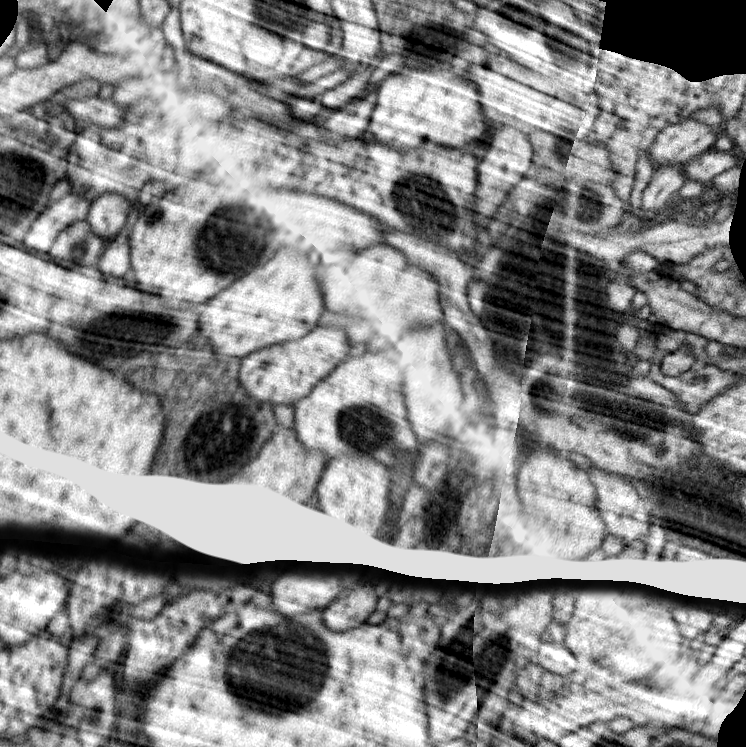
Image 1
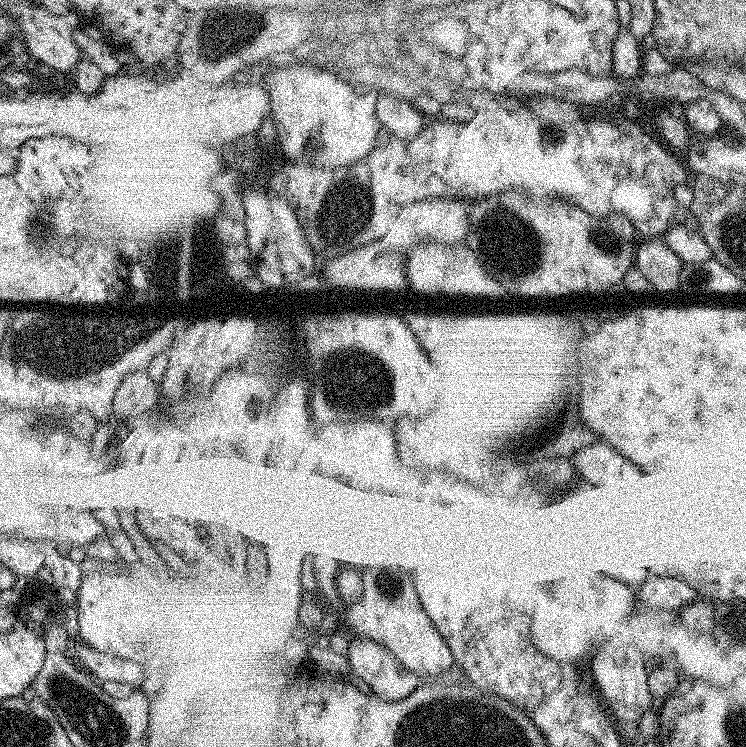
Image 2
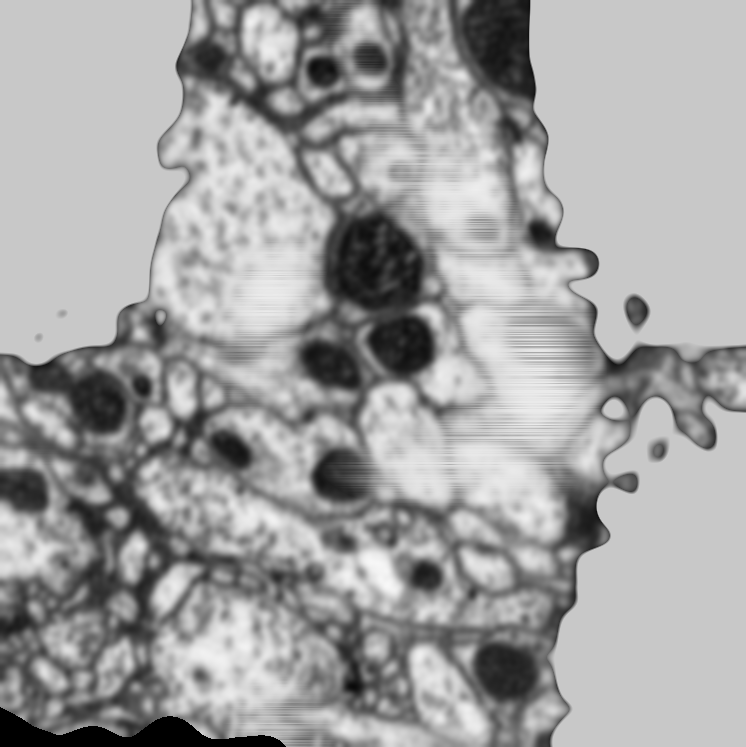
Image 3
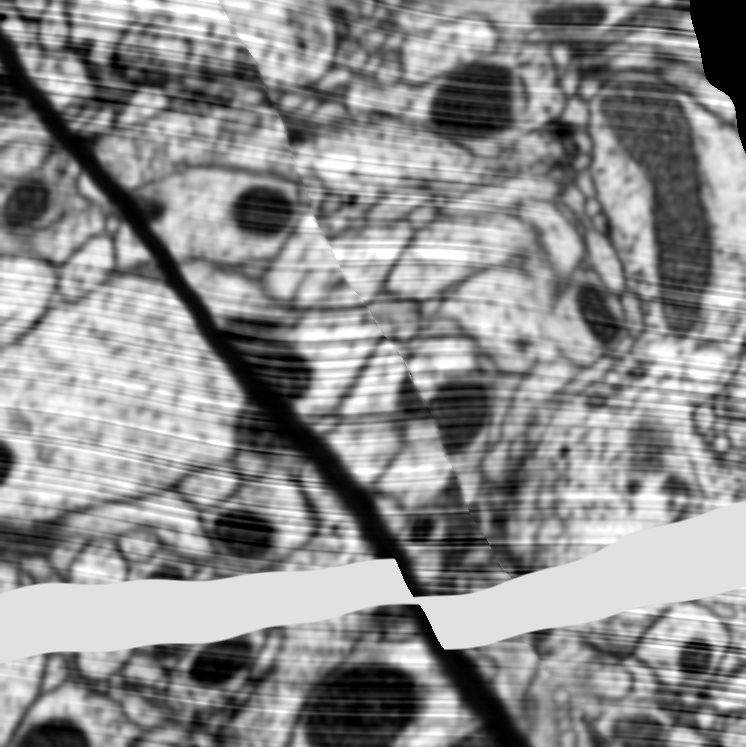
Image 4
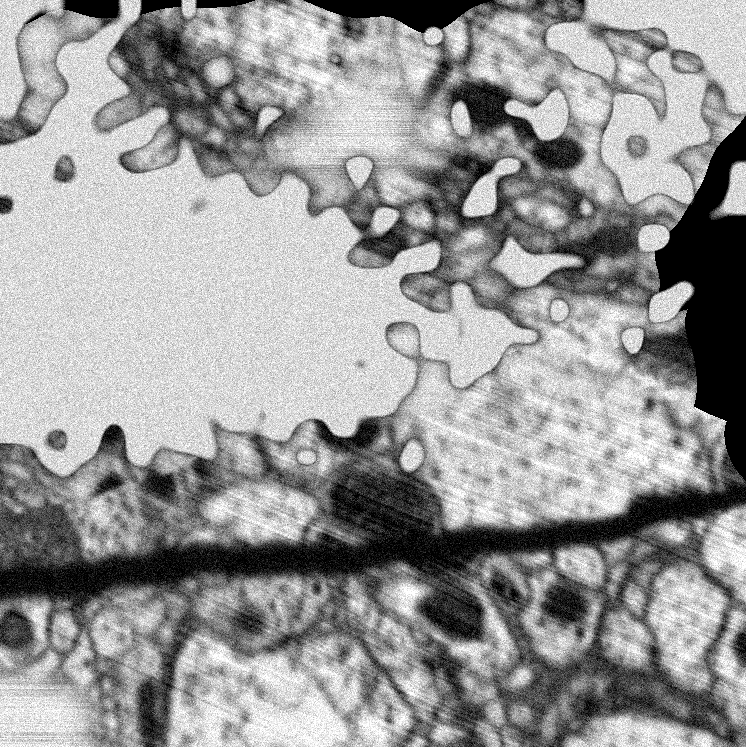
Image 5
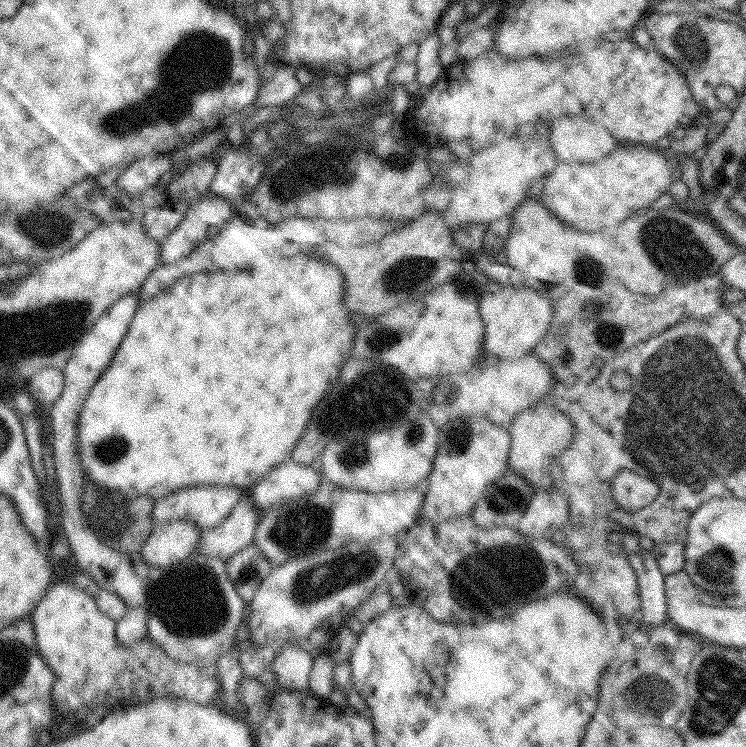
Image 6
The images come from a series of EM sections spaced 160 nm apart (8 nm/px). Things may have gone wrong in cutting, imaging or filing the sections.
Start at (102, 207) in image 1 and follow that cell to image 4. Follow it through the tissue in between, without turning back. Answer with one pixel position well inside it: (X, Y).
(90, 265)

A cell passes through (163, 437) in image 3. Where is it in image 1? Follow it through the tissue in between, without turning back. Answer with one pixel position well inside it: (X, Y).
(38, 237)

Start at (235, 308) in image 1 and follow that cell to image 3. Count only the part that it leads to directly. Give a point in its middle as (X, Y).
(406, 446)

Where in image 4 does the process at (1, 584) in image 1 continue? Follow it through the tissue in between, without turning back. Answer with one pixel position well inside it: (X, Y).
(95, 577)

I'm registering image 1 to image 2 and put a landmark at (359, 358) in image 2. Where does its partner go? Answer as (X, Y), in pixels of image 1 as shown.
(399, 409)

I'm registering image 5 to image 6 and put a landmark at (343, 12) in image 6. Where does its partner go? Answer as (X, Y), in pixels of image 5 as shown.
(288, 72)

